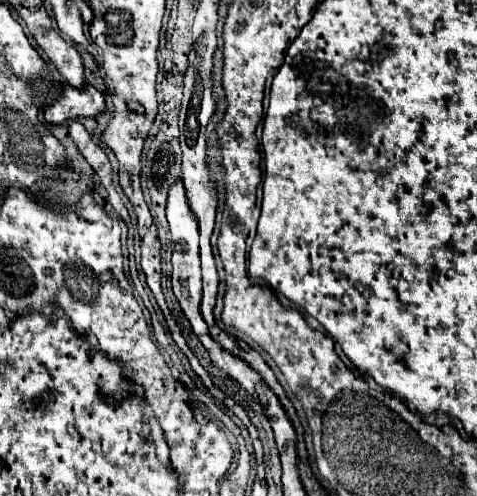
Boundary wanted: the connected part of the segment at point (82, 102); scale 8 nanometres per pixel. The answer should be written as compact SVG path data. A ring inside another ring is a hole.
M63 83L63 89L53 105L45 107L45 121L47 123L63 123L65 119L79 119L79 117L95 117L105 109L103 95L87 85L83 89L75 89Z

